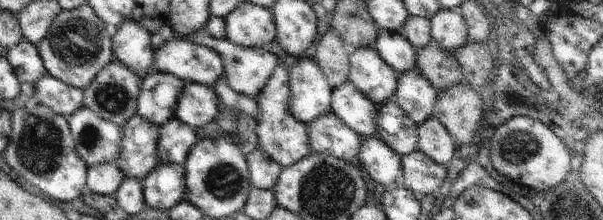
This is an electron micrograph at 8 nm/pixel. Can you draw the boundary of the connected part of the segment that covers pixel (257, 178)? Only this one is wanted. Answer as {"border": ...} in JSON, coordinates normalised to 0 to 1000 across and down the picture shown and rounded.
{"border":[[[433,673],[410,682],[408,709],[418,845],[425,859],[451,859],[469,759],[451,732],[451,718],[446,718]]]}

